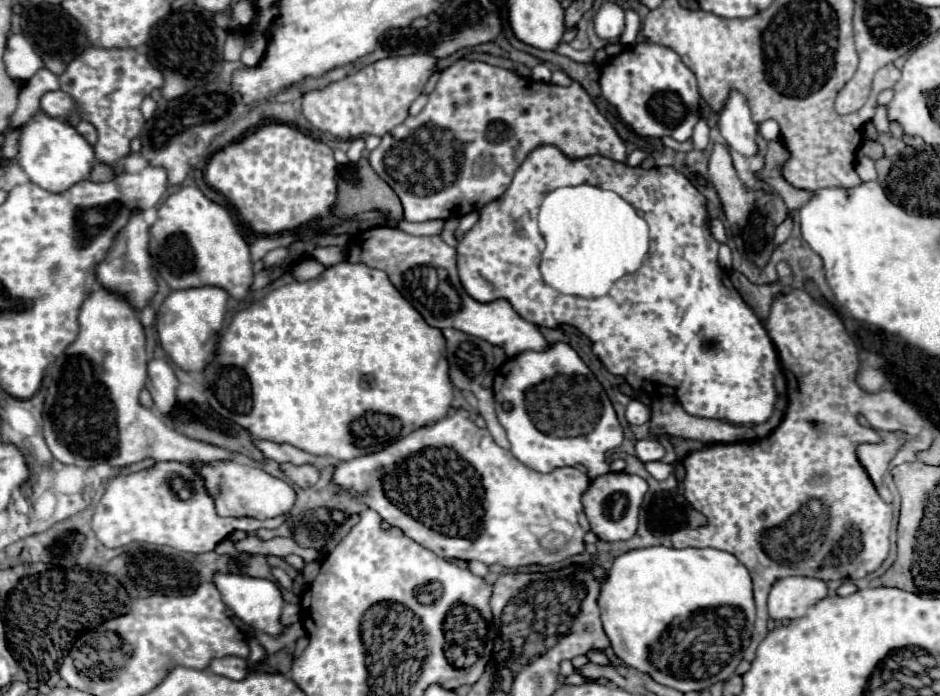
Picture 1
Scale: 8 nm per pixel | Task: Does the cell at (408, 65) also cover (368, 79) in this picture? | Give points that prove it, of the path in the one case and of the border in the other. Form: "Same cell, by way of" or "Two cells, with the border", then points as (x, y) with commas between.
Same cell, by way of (396, 81)

